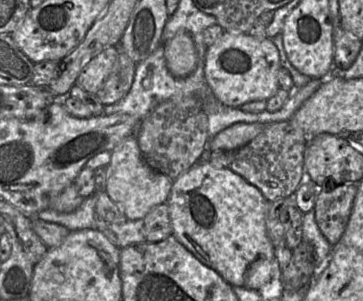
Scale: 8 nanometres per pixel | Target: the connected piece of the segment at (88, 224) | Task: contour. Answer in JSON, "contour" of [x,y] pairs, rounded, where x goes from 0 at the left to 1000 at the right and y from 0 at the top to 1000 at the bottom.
{"contour":[[[256,645],[234,658],[229,674],[193,708],[127,694],[96,721],[127,738],[171,748],[193,771],[226,761],[256,761],[262,757],[262,681],[264,661]]]}

